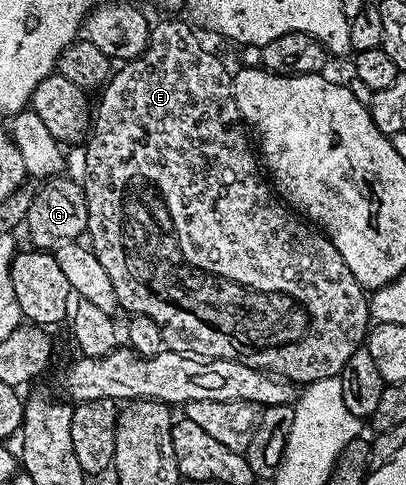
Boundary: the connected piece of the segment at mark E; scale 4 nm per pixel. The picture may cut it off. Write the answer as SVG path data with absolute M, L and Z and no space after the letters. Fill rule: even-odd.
M165 17L162 23L154 22L149 28L149 44L145 46L143 54L122 62L109 76L108 82L100 92L101 104L98 107L96 104L95 114L91 119L91 130L83 147L85 150L83 186L89 218L88 246L93 248L95 257L99 257L99 265L107 269L107 277L111 277L111 285L115 285L118 304L122 308L126 307L129 313L151 317L151 321L155 321L155 325L161 330L161 342L168 350L180 355L192 352L194 356L203 359L237 359L243 365L251 365L260 371L267 371L271 375L276 375L278 379L284 379L294 385L308 385L323 378L340 376L343 365L347 365L351 353L358 351L366 342L371 330L366 288L362 287L359 281L355 281L355 273L347 269L347 261L339 257L339 249L335 249L333 242L320 230L314 229L308 222L298 218L275 194L274 188L267 182L259 166L247 124L239 113L239 105L235 101L233 92L233 75L221 64L219 56L212 55L197 40L196 33L198 34L188 22L180 23L177 17ZM173 247L181 250L182 257L191 266L198 267L209 275L218 275L229 283L238 283L241 287L262 291L265 295L173 295Z

